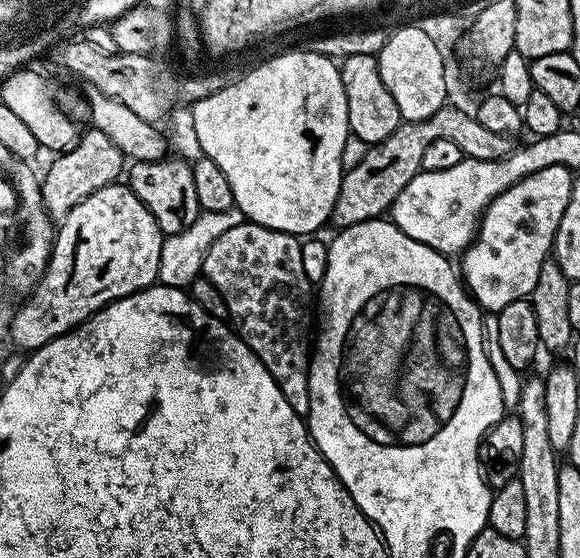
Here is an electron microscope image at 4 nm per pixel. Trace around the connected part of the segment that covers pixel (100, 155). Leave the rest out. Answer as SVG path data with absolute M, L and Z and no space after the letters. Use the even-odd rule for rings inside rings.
M97 129L83 130L80 138L73 147L61 152L58 159L46 175L41 176L42 204L46 206L46 214L54 221L65 219L66 214L76 205L80 205L92 193L104 189L108 184L119 178L118 174L124 171L124 156L120 148Z

